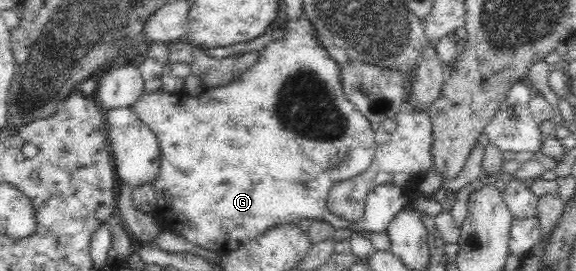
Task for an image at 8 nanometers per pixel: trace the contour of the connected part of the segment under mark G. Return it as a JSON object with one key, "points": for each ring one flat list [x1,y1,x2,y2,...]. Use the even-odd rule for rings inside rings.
{"points":[[302,16,299,19,292,19,284,24,288,30,281,40,274,40,268,43,260,52,258,60,248,67,234,82,230,84,206,88,204,92,196,96,190,96,186,92,178,92,172,94,158,89,155,92,145,92,131,106,132,112,138,115,138,119,148,127,158,141,158,149,160,149,160,164,158,164,158,174,154,176,153,187,155,188,156,207,154,214,162,224,162,228,168,229,176,234,184,236,188,242,195,244,200,248,218,252,223,255,227,251,233,251,240,248,245,242,255,239,261,235,266,228,280,224,282,222,298,223,302,218,310,218,310,220,323,220,329,222,334,228,348,230,370,230,372,233,384,232,390,220,398,214,400,208,406,206,408,194,401,186,392,184,391,182,382,182,378,186,374,186,368,191,365,198,363,215,359,222,352,223,336,216,327,207,327,195,330,189,342,180,348,180,352,176,356,176,364,172,374,160,377,142,375,141,375,132,370,128,371,123,356,107,346,99,342,87,340,87,340,73,338,73,338,63,326,53,326,49,322,49,318,45,316,34,318,33,310,19],[296,134,310,138,314,142,296,142]]}

